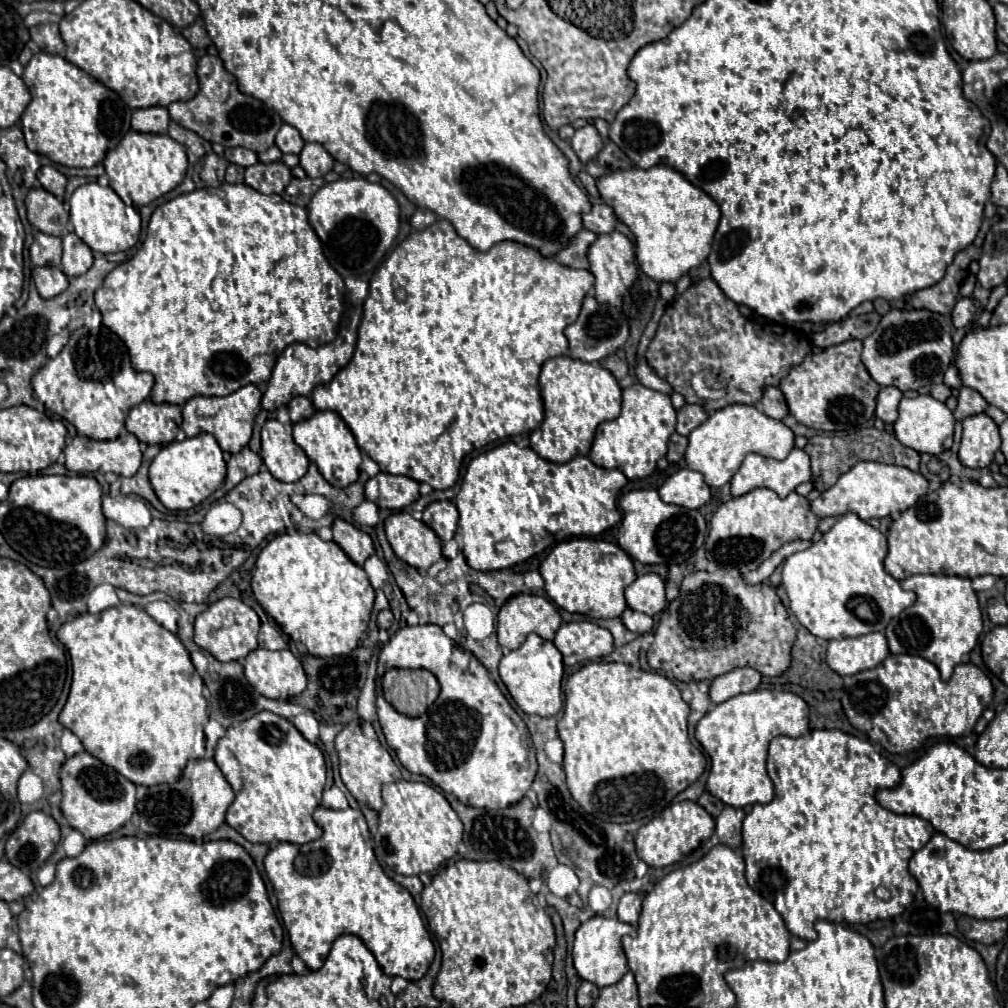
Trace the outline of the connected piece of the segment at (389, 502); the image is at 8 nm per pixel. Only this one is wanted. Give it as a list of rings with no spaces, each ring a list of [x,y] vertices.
[[[382,471],[366,481],[364,495],[382,509],[402,509],[420,497],[418,483],[414,479]]]

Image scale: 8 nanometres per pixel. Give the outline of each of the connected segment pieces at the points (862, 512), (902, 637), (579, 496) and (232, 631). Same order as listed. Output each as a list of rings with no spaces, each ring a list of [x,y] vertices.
[[[860,461],[856,463],[848,473],[844,473],[830,489],[826,489],[818,499],[810,503],[810,509],[816,517],[832,517],[832,515],[844,515],[844,513],[856,513],[860,519],[870,517],[886,517],[890,513],[906,511],[912,507],[918,497],[922,497],[928,491],[928,481],[906,467],[896,465],[884,465],[876,461]]]
[[[910,575],[900,583],[902,589],[914,591],[918,601],[888,623],[886,639],[890,651],[908,655],[916,653],[932,661],[940,669],[942,679],[948,681],[954,667],[974,649],[982,633],[982,613],[976,591],[968,577],[958,575]]]
[[[512,441],[508,443],[502,443],[498,445],[496,449],[492,451],[486,451],[482,455],[478,455],[476,459],[470,461],[468,469],[466,469],[466,475],[462,479],[462,489],[460,493],[456,495],[456,507],[458,507],[459,521],[458,527],[454,539],[458,543],[460,551],[463,553],[468,565],[476,571],[496,571],[496,569],[506,569],[506,567],[512,567],[512,565],[518,565],[526,559],[530,559],[532,555],[538,555],[542,553],[546,547],[558,543],[558,541],[564,541],[564,539],[570,539],[570,537],[596,537],[600,535],[602,531],[606,531],[608,527],[616,525],[620,521],[620,513],[618,513],[618,507],[616,507],[616,499],[618,499],[618,493],[620,489],[626,485],[626,477],[620,469],[602,469],[602,467],[596,467],[588,457],[574,457],[570,463],[564,463],[564,465],[556,465],[556,463],[550,463],[546,459],[540,459],[532,449],[520,449],[518,445],[514,445]]]
[[[224,597],[212,603],[206,611],[202,611],[196,617],[194,643],[204,651],[208,651],[210,655],[214,655],[218,661],[224,661],[224,663],[238,661],[258,647],[258,629],[260,629],[260,619],[254,613],[254,609],[244,605],[240,599]]]

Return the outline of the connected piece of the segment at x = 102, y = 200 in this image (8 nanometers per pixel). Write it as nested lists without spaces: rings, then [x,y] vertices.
[[[100,183],[80,185],[72,193],[70,223],[74,225],[74,233],[92,251],[100,251],[100,253],[116,253],[134,247],[139,241],[141,232],[141,217],[137,209],[124,205],[112,187],[102,187]]]

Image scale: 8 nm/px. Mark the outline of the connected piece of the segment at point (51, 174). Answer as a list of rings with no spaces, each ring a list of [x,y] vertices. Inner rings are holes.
[[[46,165],[46,167],[40,167],[40,173],[38,173],[38,181],[42,183],[42,187],[46,191],[50,191],[52,195],[56,195],[58,199],[64,197],[64,189],[66,189],[66,177],[52,165]]]

